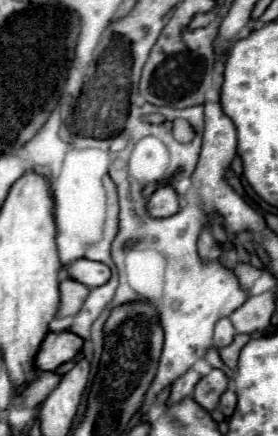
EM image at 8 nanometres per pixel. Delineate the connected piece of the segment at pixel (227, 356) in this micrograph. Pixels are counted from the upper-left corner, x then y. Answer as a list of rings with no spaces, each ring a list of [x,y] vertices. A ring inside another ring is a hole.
[[[236,335],[234,341],[232,341],[228,347],[222,347],[222,349],[220,349],[220,357],[222,357],[222,361],[224,361],[232,371],[236,371],[240,349],[242,349],[248,341],[250,341],[250,335]]]

